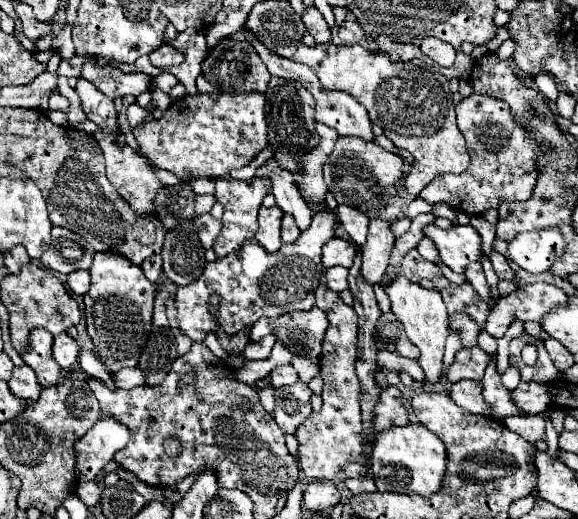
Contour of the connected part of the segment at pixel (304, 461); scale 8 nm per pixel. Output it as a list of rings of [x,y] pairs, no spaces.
[[[319,284],[315,292],[317,306],[329,316],[329,328],[323,340],[323,354],[319,360],[319,368],[325,380],[323,386],[323,408],[313,412],[297,430],[295,438],[299,442],[299,466],[303,474],[311,480],[329,480],[343,482],[347,478],[361,478],[367,474],[367,458],[363,456],[361,442],[361,384],[355,374],[357,362],[357,314],[351,306],[347,306],[337,292],[329,290],[325,284]]]

